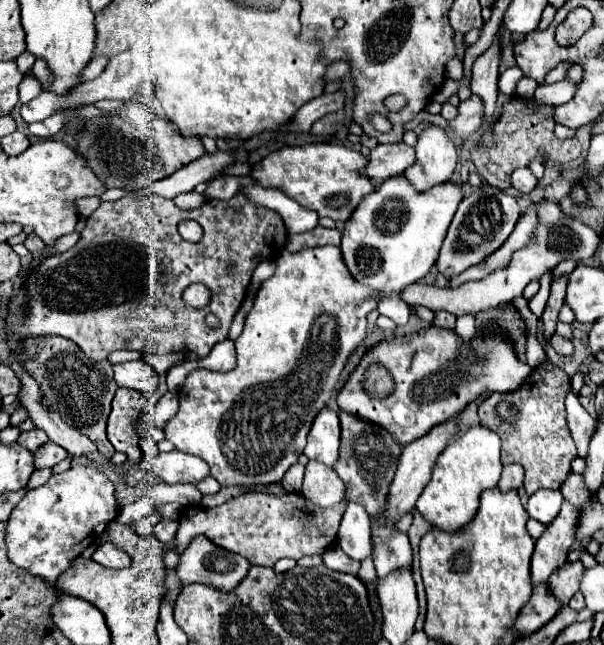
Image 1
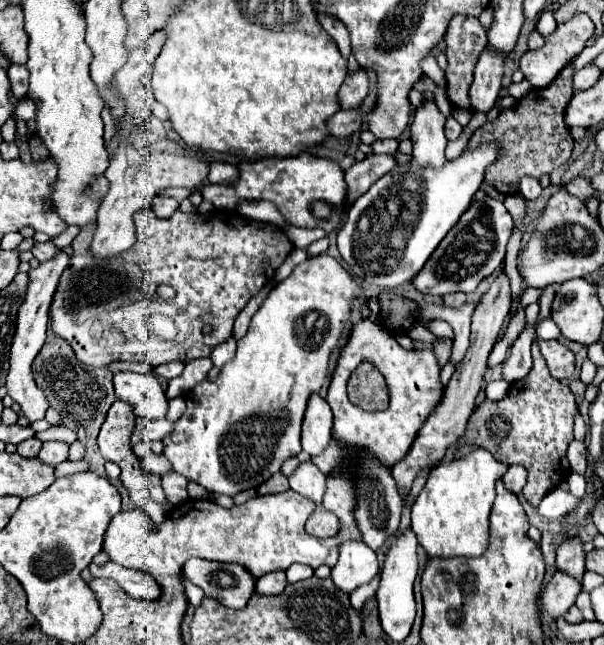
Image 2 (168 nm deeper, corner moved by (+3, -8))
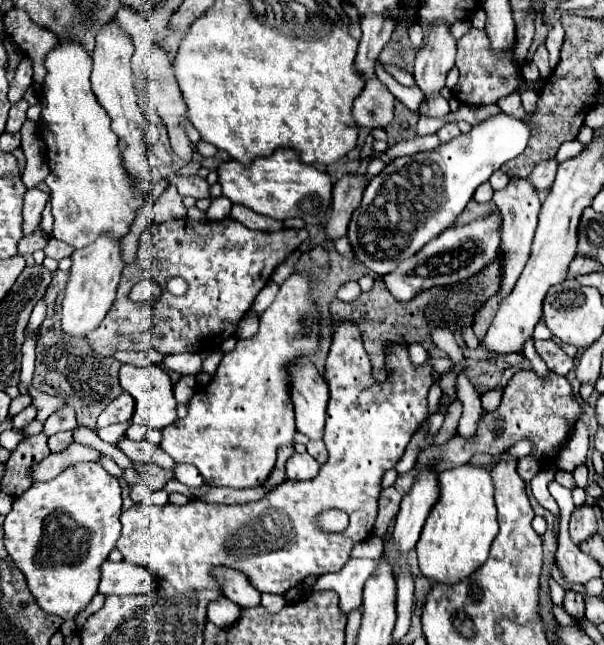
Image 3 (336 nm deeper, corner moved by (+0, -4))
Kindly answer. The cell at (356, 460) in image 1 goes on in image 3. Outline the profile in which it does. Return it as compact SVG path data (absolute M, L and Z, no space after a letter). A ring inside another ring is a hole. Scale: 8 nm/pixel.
M310 441L306 447L308 447L308 453L318 463L326 463L326 445L324 445L324 441Z

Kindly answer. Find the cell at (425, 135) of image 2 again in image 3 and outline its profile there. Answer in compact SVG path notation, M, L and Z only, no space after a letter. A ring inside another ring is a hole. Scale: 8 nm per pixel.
M432 25L428 43L416 55L416 85L424 93L424 103L420 105L420 117L444 117L448 113L448 103L440 95L444 87L446 73L454 67L456 41L450 35L450 25Z

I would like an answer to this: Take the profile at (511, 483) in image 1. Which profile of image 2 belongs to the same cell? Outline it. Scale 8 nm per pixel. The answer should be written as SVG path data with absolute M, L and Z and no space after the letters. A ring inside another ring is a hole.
M511 465L507 469L507 473L503 475L503 483L509 491L513 493L521 493L521 489L525 487L527 483L527 469L521 467L521 465Z

